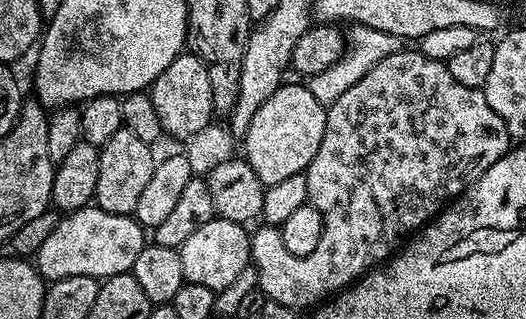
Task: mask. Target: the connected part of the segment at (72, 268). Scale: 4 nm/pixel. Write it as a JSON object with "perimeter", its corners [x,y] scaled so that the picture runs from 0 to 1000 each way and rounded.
{"perimeter":[[[181,646],[150,652],[114,687],[95,746],[80,759],[65,806],[68,850],[91,884],[143,865],[203,871],[249,853],[255,809],[262,809],[274,781],[274,737],[276,718],[259,693],[257,674],[209,671]]]}

